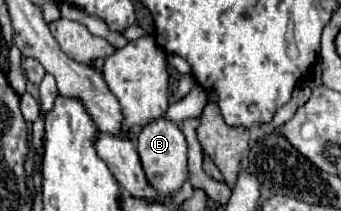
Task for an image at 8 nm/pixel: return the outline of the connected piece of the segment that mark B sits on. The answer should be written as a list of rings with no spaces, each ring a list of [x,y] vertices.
[[[157,118],[143,126],[137,134],[136,148],[139,150],[139,158],[147,176],[147,182],[161,194],[173,194],[177,192],[183,182],[187,180],[187,142],[181,132],[181,128],[167,120],[167,118]]]

